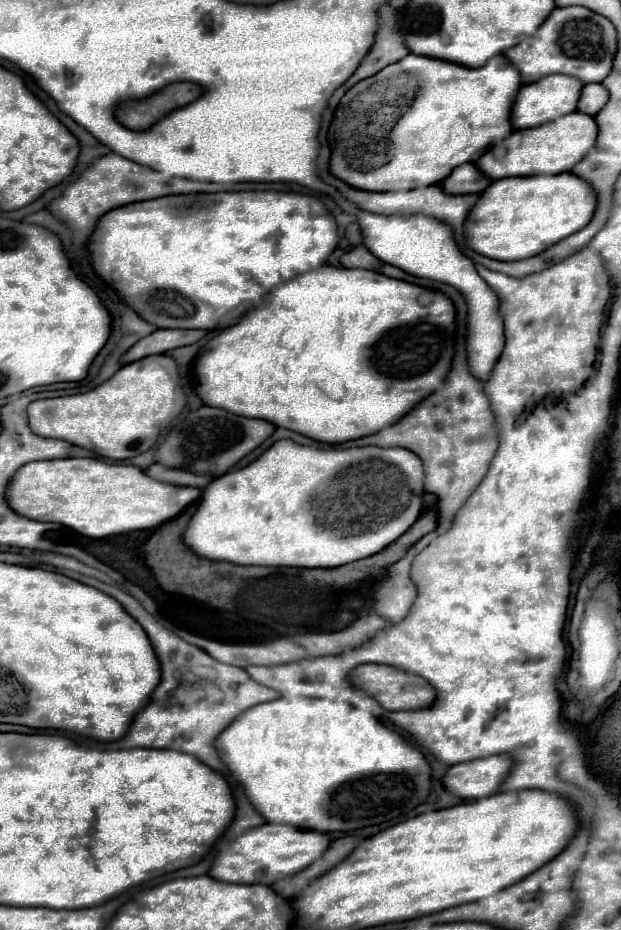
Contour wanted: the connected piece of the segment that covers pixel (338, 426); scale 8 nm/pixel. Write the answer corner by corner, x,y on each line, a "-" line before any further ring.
321,266
313,272
301,274
289,282
279,284
275,290
271,290
265,296
265,304
251,314
247,314
237,326
225,330
219,334
209,350
201,350
197,358
197,376
199,376
199,388
197,394
203,398
205,404
225,408
233,414
245,416
245,418
261,418
267,420
279,428
289,428
293,432
299,432
307,438
329,442
329,444
341,444
349,440
363,438
367,434
377,434
385,430
385,426
393,426
393,422
399,422
413,406
423,402
441,382
445,382
445,374
449,374
451,360
455,356
455,334
457,334
457,322
455,322
455,306
453,302
437,290
429,290
417,284
409,284
403,280
389,278
385,274
369,272
369,270
351,270
351,268
335,268
335,266

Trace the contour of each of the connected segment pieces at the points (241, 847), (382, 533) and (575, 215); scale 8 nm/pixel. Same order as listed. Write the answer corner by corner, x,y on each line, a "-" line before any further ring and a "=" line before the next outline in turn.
263,824
257,826
233,842
229,842
215,858
213,868
209,876
221,882
235,882
235,884
275,884
281,878
289,878
307,866
311,866
315,860
319,860
327,848
331,846
331,840
325,832
317,830
299,830
289,824
=
279,440
269,450
265,450
253,464
227,472
219,478
215,478
209,486
203,488
201,504
197,508
197,514
191,518
187,532
185,532
185,544
189,544
199,556
205,556
209,560
227,560
233,564
245,564
245,566
297,566
297,568
335,568
343,566
367,556
373,556
381,552
385,546
395,542
401,534
405,534
415,520
421,514
423,508
423,496
425,496
425,474
423,474
423,462
417,454
413,454
407,448
379,448
379,446
363,446
363,448
313,448
303,446
293,440
=
571,172
555,176
517,176
493,180
469,212
465,222
467,244
493,260
523,260
541,254
555,242
585,228
597,210
589,182

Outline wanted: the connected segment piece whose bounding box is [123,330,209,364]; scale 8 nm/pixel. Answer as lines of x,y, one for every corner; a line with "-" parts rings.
157,330
145,338
141,338
125,356
123,362
135,362
145,356
153,354
163,354
167,350
175,350
181,346
195,344
203,340
209,332
207,330

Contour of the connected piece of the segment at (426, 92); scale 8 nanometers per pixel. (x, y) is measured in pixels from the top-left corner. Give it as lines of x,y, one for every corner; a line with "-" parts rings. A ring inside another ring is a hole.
407,54
375,76
361,80
341,98
327,136
331,146
331,174
353,188
371,192
413,190
415,186
439,184
457,166
475,162
493,142
513,132
509,106
513,106
519,88
521,76
505,56
495,56
481,68
467,68
439,58

